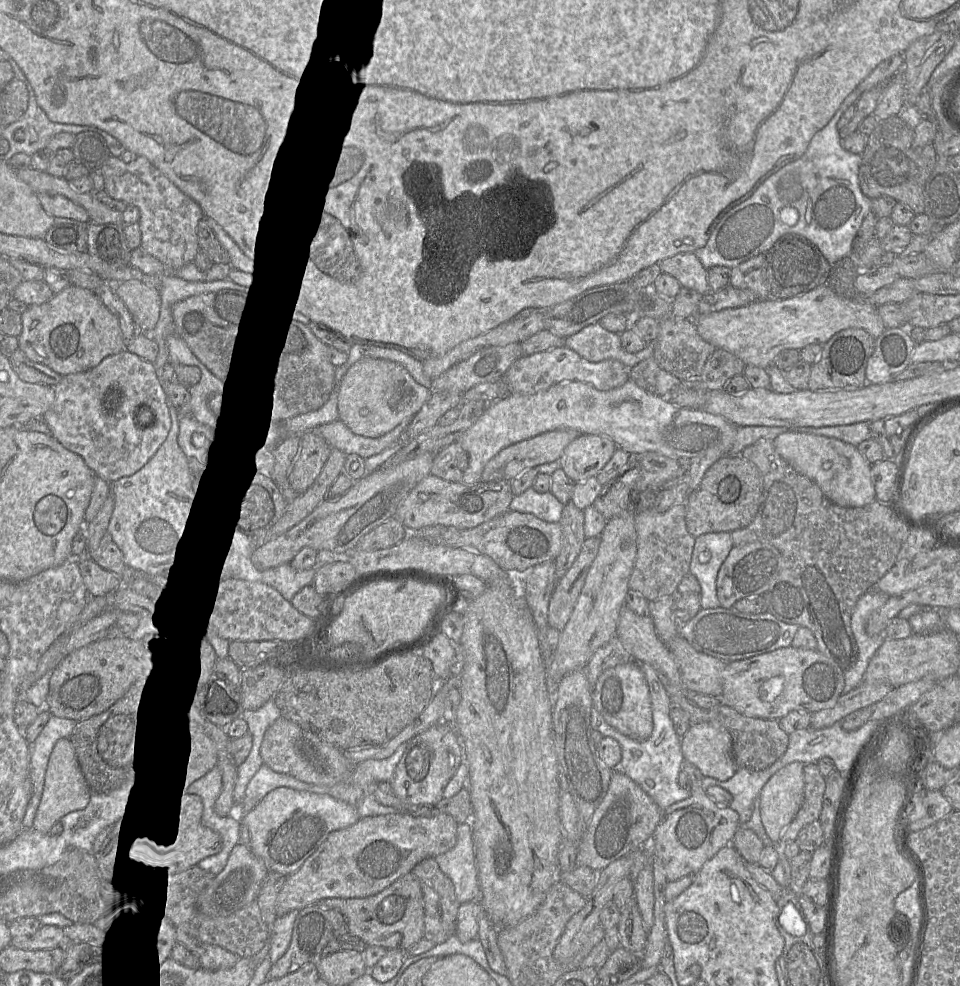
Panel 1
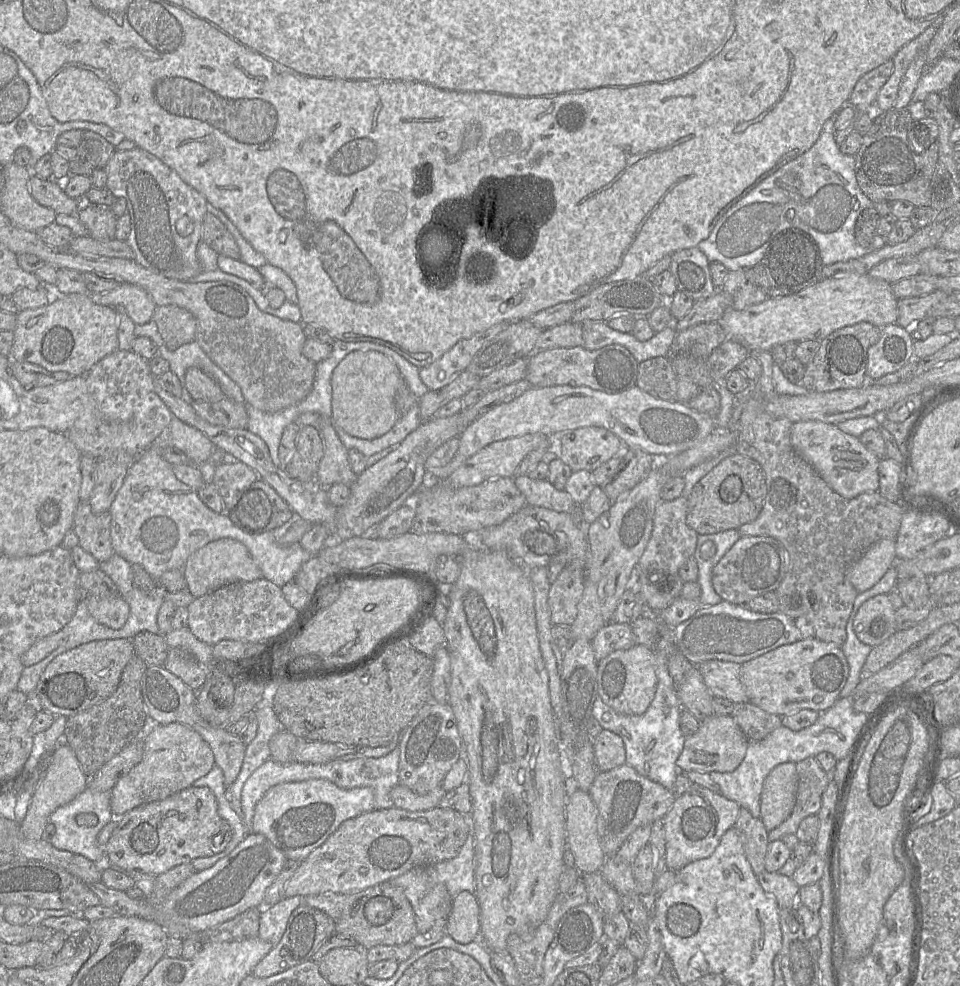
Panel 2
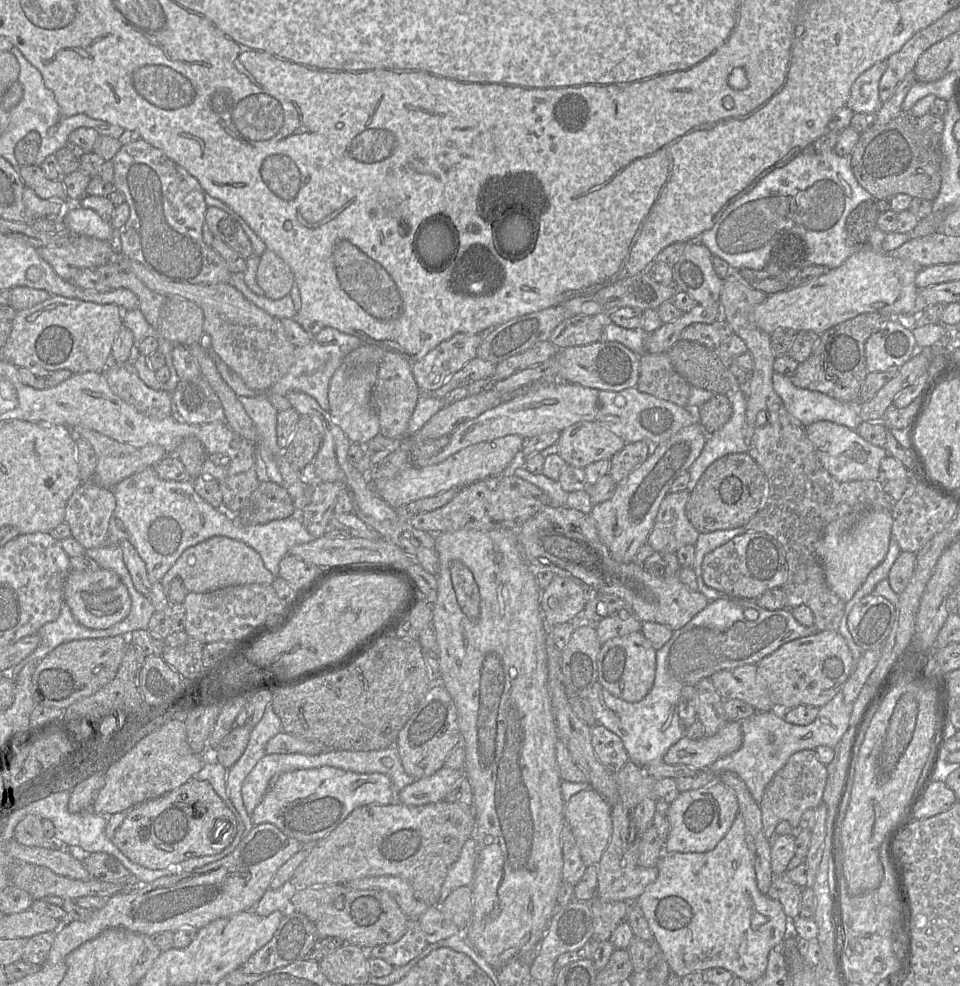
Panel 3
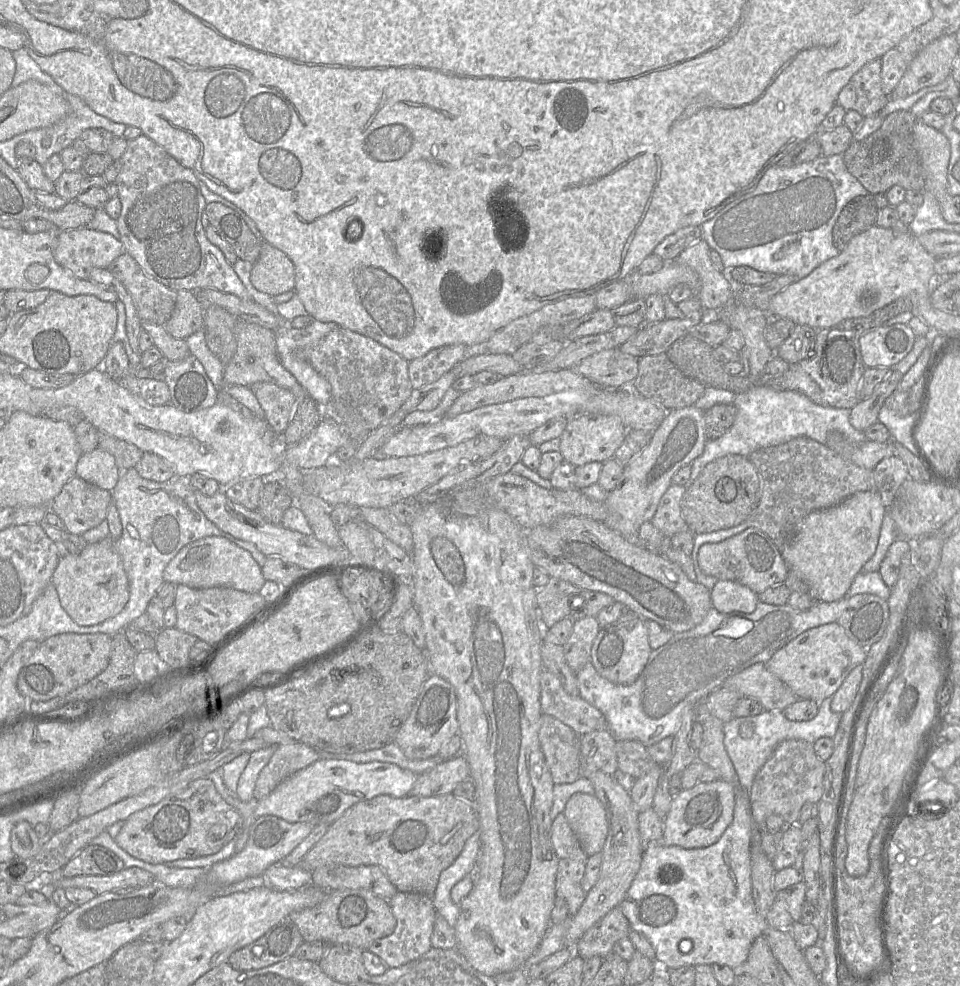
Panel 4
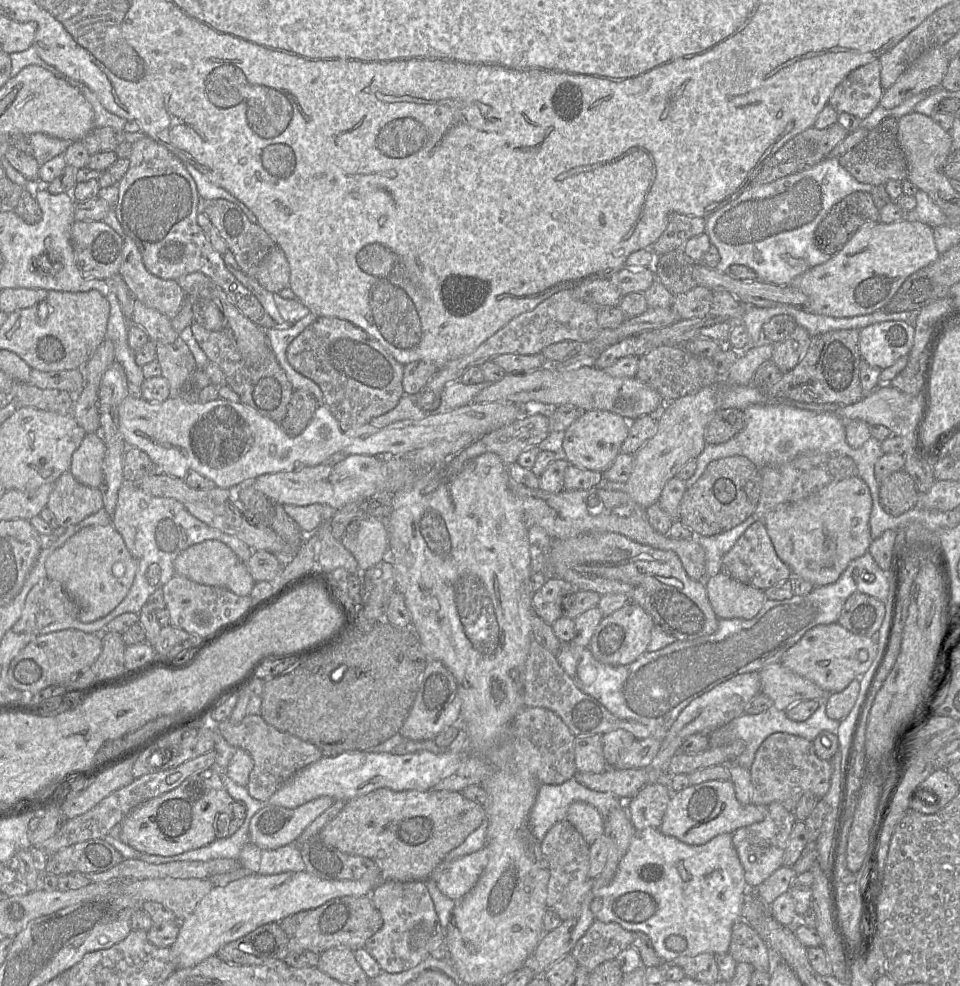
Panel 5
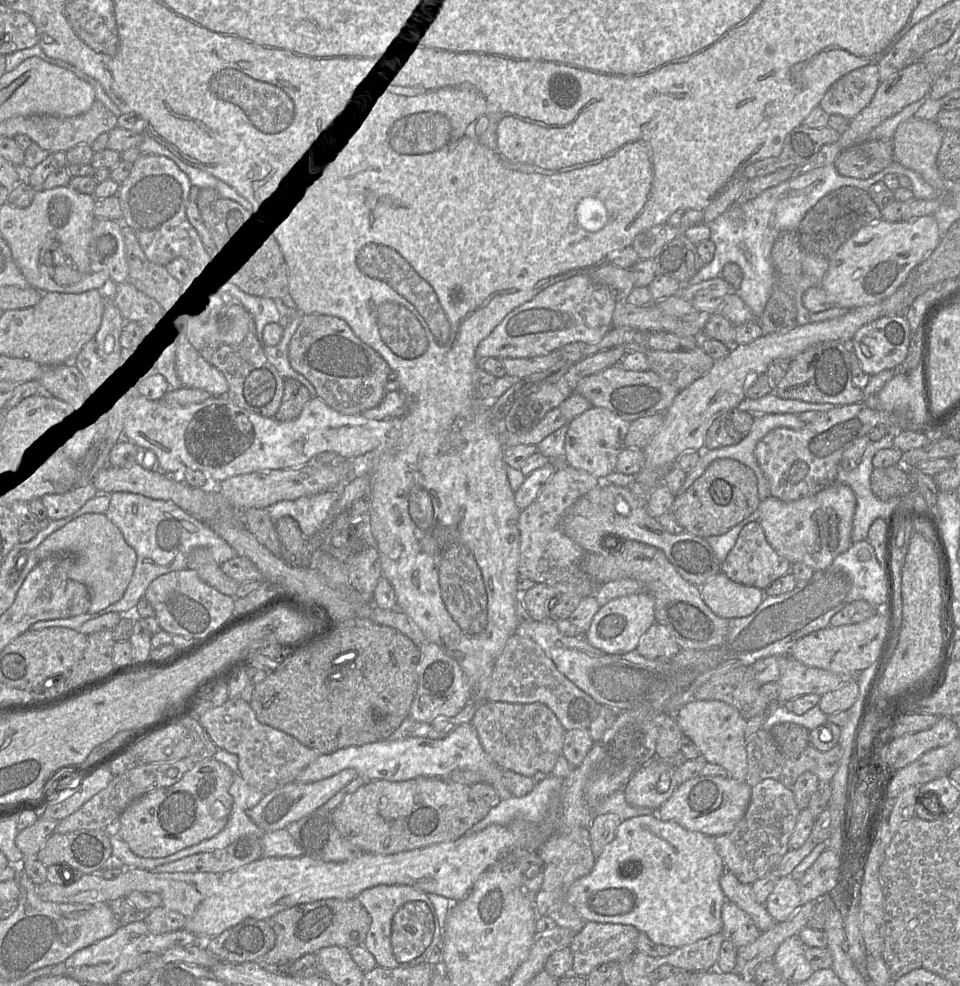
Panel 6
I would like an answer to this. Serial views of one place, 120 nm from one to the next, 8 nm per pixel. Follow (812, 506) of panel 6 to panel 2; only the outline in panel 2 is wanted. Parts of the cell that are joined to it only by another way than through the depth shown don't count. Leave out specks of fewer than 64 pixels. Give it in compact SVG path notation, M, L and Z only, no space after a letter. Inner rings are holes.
M882 539L871 545L847 570L847 578L863 593L872 588L896 561L895 539Z

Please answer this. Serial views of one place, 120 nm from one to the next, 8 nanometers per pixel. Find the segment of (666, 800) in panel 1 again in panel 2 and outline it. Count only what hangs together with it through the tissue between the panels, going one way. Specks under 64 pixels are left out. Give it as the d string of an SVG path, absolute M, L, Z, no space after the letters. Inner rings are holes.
M655 652L655 674L657 685L654 698L642 715L625 715L615 712L598 696L593 703L592 716L599 722L602 729L619 735L625 746L625 764L634 768L640 775L674 791L679 770L676 761L683 750L685 736L679 727L681 704L676 688L669 674L665 655Z

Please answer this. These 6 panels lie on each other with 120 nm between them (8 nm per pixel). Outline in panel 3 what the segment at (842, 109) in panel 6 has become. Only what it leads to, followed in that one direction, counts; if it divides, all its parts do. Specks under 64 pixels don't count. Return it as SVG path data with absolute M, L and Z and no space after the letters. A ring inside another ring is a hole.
M880 61L863 72L853 83L846 106L854 113L874 115L881 107L879 83L887 69L887 61Z

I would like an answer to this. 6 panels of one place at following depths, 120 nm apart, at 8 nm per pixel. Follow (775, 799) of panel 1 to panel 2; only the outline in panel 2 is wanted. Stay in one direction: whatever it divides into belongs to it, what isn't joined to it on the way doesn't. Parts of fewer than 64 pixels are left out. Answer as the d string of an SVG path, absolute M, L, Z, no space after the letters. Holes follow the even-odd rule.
M796 763L776 766L763 782L760 798L760 819L769 832L782 824L796 803L798 775Z

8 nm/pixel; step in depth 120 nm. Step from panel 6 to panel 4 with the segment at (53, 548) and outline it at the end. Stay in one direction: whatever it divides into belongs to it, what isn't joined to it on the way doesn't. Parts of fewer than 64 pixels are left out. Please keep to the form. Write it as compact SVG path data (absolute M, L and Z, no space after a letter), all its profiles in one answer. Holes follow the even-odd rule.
M111 537L88 543L78 555L60 557L52 576L60 603L81 626L99 624L122 611L129 600L129 581Z

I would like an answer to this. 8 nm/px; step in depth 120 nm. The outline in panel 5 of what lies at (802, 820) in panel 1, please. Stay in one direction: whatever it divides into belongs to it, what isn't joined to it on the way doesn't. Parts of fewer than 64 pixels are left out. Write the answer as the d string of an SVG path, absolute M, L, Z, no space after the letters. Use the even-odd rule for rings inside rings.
M776 732L769 735L758 748L750 767L751 803L768 806L778 802L794 812L797 802L805 792L822 798L829 790L832 775L830 760L819 758L813 742L798 735Z

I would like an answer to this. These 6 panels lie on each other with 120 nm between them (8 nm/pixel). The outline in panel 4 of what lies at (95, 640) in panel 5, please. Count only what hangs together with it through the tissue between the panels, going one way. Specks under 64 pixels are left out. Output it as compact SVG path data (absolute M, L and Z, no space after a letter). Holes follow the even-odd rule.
M63 633L38 642L18 674L18 691L27 700L34 701L50 700L68 694L107 668L111 644L112 635L106 633Z

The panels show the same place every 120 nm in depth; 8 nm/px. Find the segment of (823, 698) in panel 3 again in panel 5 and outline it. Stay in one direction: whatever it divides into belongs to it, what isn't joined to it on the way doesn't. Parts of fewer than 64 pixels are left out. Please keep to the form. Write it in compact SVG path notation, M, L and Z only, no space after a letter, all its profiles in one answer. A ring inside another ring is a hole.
M836 622L808 630L782 655L779 662L821 689L835 693L844 690L856 677L861 677L876 657L878 643L875 638L854 634Z

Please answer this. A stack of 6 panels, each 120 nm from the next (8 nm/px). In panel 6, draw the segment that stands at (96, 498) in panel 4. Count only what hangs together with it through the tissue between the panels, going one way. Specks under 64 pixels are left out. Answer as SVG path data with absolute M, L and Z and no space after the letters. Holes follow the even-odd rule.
M89 482L59 495L46 495L42 498L48 518L59 520L78 511L89 499L98 494L98 490Z

